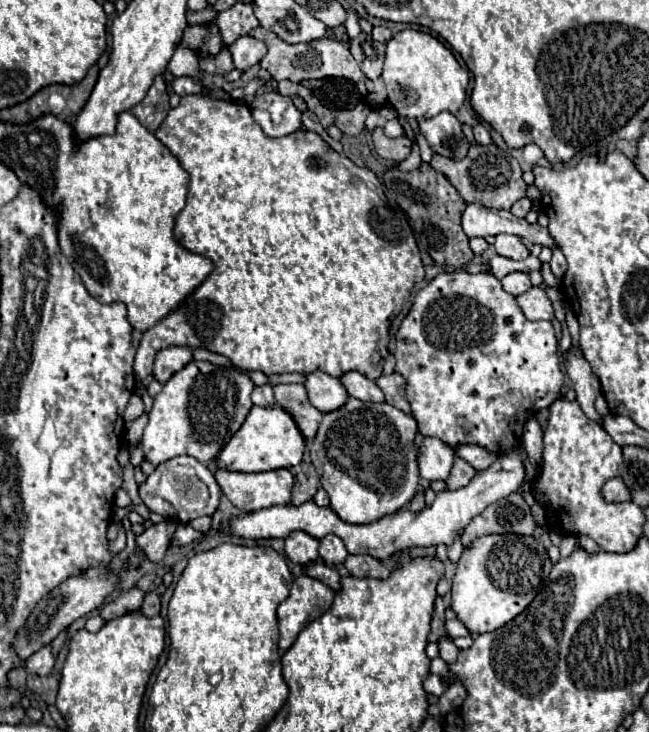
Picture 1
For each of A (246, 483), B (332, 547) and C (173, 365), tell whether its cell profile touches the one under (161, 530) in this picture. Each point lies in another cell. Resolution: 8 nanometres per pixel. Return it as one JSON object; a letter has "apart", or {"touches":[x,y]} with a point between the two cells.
{"A":"apart","B":"apart","C":"apart"}

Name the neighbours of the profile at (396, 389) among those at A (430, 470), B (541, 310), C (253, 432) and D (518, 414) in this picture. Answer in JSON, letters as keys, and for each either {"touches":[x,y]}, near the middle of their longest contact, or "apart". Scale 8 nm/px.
{"A":"apart","B":"apart","C":"apart","D":{"touches":[404,391]}}

